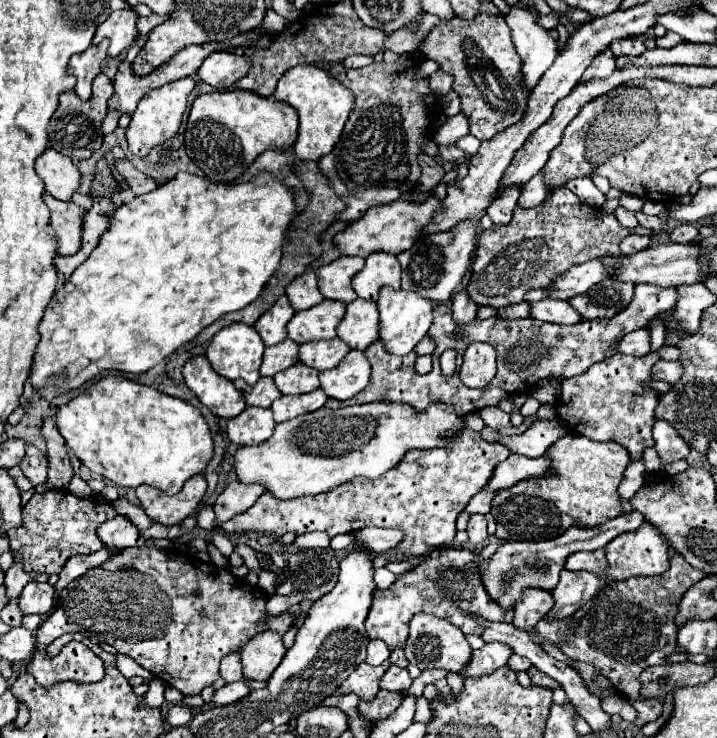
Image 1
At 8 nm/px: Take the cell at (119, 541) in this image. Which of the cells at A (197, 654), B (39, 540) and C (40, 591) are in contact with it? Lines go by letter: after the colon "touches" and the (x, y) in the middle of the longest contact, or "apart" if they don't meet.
A: touches (131, 547)
B: touches (97, 529)
C: apart

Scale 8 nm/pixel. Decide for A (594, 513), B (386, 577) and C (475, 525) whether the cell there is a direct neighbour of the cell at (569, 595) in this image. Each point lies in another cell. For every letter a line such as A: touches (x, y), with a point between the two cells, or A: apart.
A: apart
B: apart
C: apart

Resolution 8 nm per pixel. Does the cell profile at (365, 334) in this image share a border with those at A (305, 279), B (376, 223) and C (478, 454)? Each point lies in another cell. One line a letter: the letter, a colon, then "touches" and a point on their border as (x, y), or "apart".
A: apart
B: apart
C: apart

